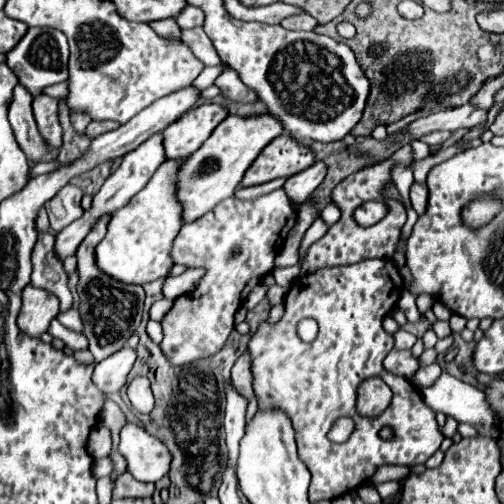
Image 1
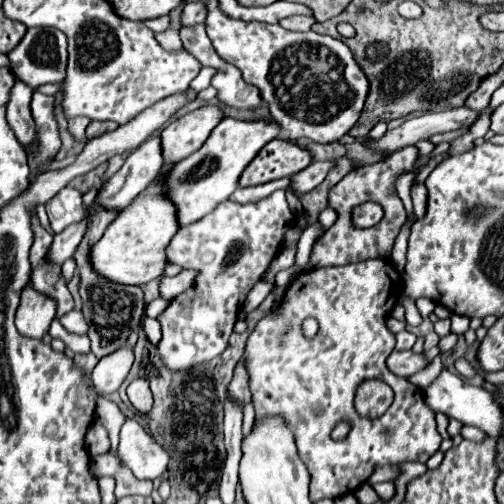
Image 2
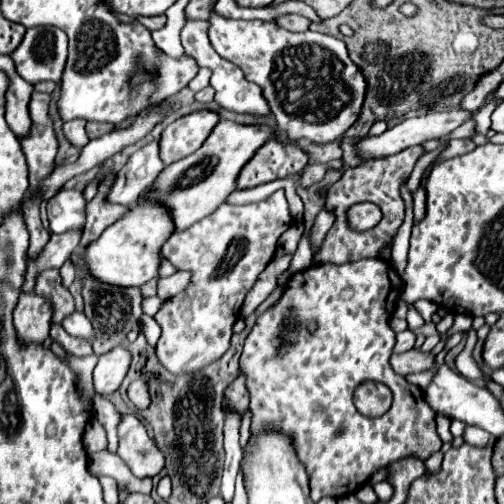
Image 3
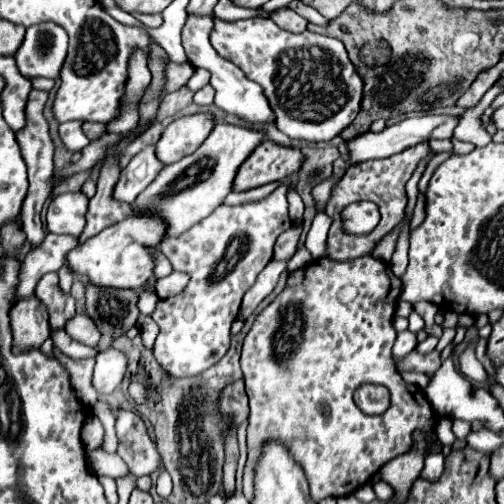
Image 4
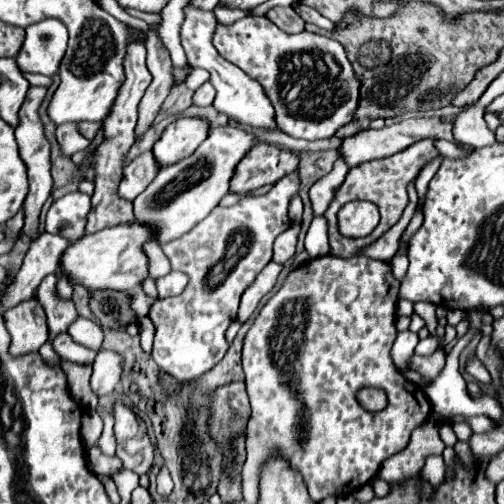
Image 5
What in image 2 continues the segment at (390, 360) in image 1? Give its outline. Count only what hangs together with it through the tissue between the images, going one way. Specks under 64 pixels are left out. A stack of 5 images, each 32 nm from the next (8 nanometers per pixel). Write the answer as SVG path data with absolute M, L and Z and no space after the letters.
M394 350L394 352L388 356L386 364L388 364L388 368L390 368L394 374L408 378L408 376L420 372L422 368L426 368L426 366L430 364L430 360L426 360L424 354L416 354L416 352L412 352L412 350L404 350L404 352L396 352L396 350Z

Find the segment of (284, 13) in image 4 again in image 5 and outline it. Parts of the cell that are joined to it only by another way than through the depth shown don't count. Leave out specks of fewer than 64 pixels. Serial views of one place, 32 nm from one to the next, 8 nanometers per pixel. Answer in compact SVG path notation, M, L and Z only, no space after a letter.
M270 8L268 10L268 20L272 20L280 30L288 34L298 34L304 30L304 20L294 12L294 8Z

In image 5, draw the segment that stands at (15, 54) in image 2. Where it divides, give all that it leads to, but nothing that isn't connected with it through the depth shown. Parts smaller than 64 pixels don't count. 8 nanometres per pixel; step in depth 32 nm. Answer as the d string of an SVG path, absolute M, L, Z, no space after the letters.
M46 18L26 28L24 46L16 58L18 68L24 72L38 72L54 76L66 52L68 30L58 18Z

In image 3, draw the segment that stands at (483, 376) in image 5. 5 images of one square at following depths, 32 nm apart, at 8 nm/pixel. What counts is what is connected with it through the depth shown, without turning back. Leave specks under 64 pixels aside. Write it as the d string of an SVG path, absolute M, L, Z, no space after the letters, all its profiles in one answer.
M468 330L466 336L468 336L468 340L466 340L464 350L455 360L455 368L460 375L468 380L483 378L481 366L471 356L476 344L476 330Z

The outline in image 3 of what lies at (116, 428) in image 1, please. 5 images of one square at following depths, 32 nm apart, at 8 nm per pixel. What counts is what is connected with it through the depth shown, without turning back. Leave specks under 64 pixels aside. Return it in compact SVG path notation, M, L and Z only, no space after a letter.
M96 396L96 400L94 400L94 416L106 430L106 436L108 436L108 448L106 450L116 452L116 446L118 446L116 426L118 426L118 420L120 420L120 412L108 400L104 400L102 396Z

